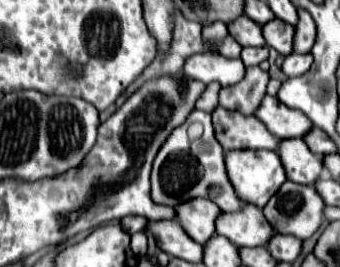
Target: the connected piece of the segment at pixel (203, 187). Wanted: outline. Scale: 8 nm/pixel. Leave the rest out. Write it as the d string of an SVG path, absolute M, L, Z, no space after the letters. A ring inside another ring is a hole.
M195 109L183 125L173 129L173 133L161 145L161 149L153 161L153 169L151 169L153 201L175 207L181 201L197 197L197 195L213 201L221 211L241 209L241 201L233 193L233 187L229 185L229 179L225 173L223 149L221 149L219 141L215 139L213 125L211 125L211 113L205 113L199 109ZM189 129L201 129L201 133L191 135Z

